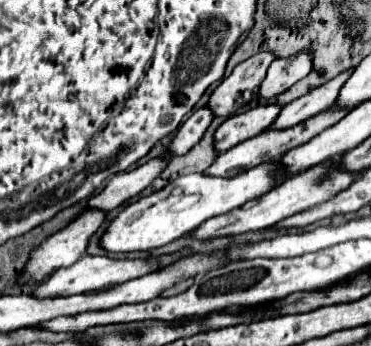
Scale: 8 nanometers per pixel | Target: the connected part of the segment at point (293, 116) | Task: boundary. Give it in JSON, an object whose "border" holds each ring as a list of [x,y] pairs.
{"border":[[[343,72],[343,74],[335,76],[333,80],[325,82],[321,88],[311,90],[303,98],[297,98],[291,104],[283,106],[281,114],[273,120],[273,126],[269,126],[269,128],[271,130],[287,130],[287,128],[293,128],[293,126],[321,114],[323,110],[331,108],[343,82],[349,78],[349,74],[351,72]]]}

